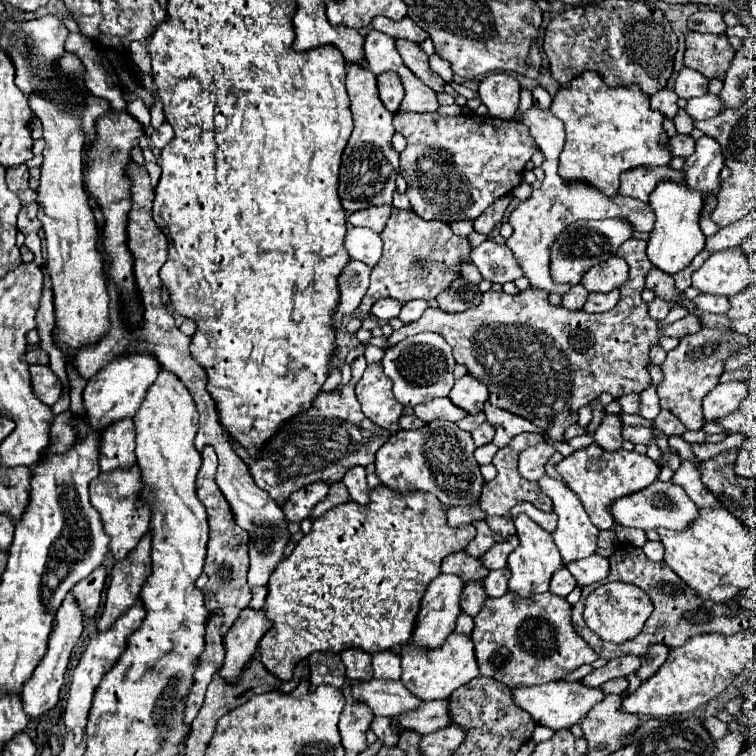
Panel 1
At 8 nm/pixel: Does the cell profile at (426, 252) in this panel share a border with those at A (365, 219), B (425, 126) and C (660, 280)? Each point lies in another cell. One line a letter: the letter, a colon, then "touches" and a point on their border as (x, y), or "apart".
A: touches (387, 220)
B: touches (427, 219)
C: apart

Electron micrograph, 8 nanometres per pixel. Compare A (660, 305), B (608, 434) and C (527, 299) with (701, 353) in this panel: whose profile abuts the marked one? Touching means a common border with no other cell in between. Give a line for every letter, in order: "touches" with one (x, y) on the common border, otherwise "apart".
A: apart
B: apart
C: touches (692, 333)

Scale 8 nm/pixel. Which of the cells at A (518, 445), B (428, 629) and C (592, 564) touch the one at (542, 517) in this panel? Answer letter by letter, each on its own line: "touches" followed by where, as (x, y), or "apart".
A: touches (531, 503)
B: apart
C: apart

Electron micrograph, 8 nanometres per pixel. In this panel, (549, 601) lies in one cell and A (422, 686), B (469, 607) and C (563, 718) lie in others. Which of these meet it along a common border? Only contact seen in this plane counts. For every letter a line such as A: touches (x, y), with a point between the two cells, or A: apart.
A: touches (475, 653)
B: touches (481, 606)
C: touches (536, 684)

